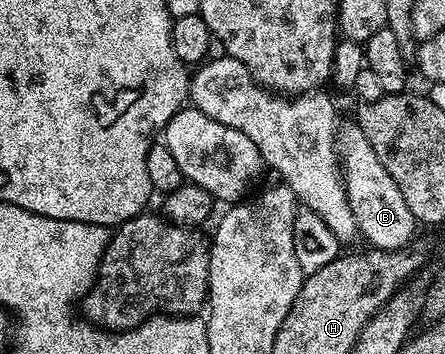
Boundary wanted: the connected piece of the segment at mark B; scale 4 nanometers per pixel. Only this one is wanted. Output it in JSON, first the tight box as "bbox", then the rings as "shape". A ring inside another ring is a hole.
{"bbox":[336,124,418,250],"shape":[[[350,124],[343,134],[341,131],[336,149],[343,170],[349,207],[356,218],[359,235],[364,236],[371,247],[378,249],[398,250],[413,243],[418,223],[405,203],[400,188],[397,188],[392,176],[389,176],[384,166],[380,164],[371,144],[365,140],[363,130],[356,124]]]}

